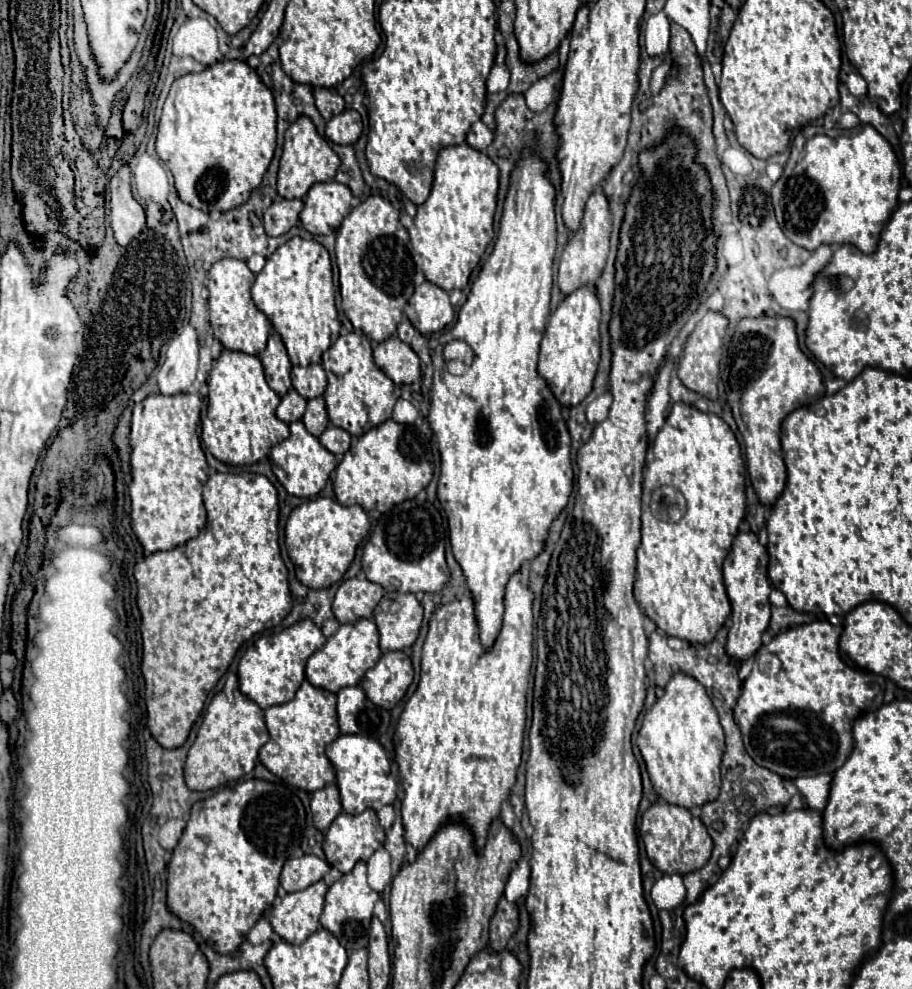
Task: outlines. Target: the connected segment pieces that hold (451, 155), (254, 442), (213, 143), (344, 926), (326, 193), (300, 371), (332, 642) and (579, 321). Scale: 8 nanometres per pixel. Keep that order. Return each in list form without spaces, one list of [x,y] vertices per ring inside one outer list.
[[[469,144],[447,146],[439,152],[435,180],[429,198],[417,206],[409,228],[409,250],[418,270],[441,288],[463,290],[473,268],[493,238],[493,216],[497,208],[499,168],[487,154]]]
[[[223,350],[209,372],[207,386],[207,420],[201,424],[201,438],[217,460],[235,466],[255,464],[265,458],[275,444],[289,438],[289,426],[275,416],[279,396],[269,388],[257,356]]]
[[[241,60],[215,62],[205,70],[189,72],[171,84],[169,96],[161,110],[155,150],[169,166],[175,178],[175,190],[181,200],[205,212],[225,212],[237,204],[243,204],[253,188],[261,184],[275,152],[275,126],[275,98],[273,92],[261,82],[259,74]]]
[[[357,862],[349,874],[343,874],[337,882],[333,882],[329,886],[329,892],[325,896],[325,908],[321,914],[321,924],[329,932],[333,932],[333,936],[337,936],[339,944],[347,952],[365,948],[367,940],[369,940],[373,906],[377,900],[379,900],[379,894],[373,888],[369,888],[369,884],[367,884],[367,864]]]
[[[335,180],[315,182],[303,198],[301,224],[311,234],[333,234],[351,212],[351,190]]]
[[[321,364],[293,366],[291,380],[293,380],[293,388],[307,400],[321,396],[327,388],[327,376]]]
[[[359,618],[357,622],[341,624],[339,630],[327,638],[323,648],[313,652],[311,658],[307,660],[307,668],[305,668],[307,680],[313,686],[339,692],[349,684],[357,684],[363,678],[363,674],[377,664],[381,654],[383,652],[379,648],[379,630],[369,618]]]
[[[585,284],[575,292],[563,296],[557,310],[551,312],[545,336],[541,340],[539,374],[549,382],[561,404],[573,406],[577,404],[577,400],[583,400],[593,388],[601,346],[599,324],[601,324],[601,306],[595,286],[591,284]]]

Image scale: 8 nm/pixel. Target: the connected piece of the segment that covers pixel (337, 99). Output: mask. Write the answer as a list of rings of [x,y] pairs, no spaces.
[[[315,88],[315,106],[321,112],[325,120],[331,120],[333,116],[343,112],[343,98],[329,88]]]

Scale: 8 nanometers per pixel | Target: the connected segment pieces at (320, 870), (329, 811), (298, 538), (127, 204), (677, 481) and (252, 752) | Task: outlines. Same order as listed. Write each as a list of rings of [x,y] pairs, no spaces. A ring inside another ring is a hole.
[[[315,854],[289,858],[281,870],[281,886],[287,892],[297,892],[321,880],[329,872],[329,864]]]
[[[335,782],[327,784],[325,788],[319,788],[311,796],[311,812],[315,826],[325,832],[329,824],[335,820],[335,816],[341,812],[341,800],[339,800],[339,788]]]
[[[311,498],[297,506],[285,526],[285,546],[295,564],[297,578],[313,588],[329,588],[339,582],[355,558],[359,542],[369,534],[369,518],[361,506],[341,506],[333,498]]]
[[[123,164],[109,182],[111,190],[111,226],[121,246],[129,244],[145,228],[145,210],[131,194],[129,164]]]
[[[675,402],[663,428],[653,442],[653,462],[647,464],[643,476],[643,514],[641,514],[641,546],[637,548],[637,582],[635,598],[645,614],[669,636],[677,636],[691,644],[707,644],[731,614],[731,604],[723,586],[723,560],[731,552],[733,538],[745,516],[745,464],[733,430],[717,414],[701,412],[691,404]],[[671,484],[687,500],[687,512],[679,522],[661,522],[649,512],[649,500],[655,486]]]
[[[239,690],[233,692],[233,698],[227,698],[225,692],[217,692],[205,710],[203,724],[197,732],[195,744],[187,754],[187,762],[185,762],[187,786],[205,792],[225,786],[231,780],[239,780],[241,776],[253,770],[259,748],[267,740],[269,740],[269,732],[263,720],[263,710],[253,700],[249,700]]]

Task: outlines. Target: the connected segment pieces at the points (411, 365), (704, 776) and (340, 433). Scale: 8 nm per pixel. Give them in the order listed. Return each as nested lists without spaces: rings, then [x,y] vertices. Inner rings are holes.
[[[397,336],[381,342],[373,350],[375,364],[395,382],[395,384],[413,384],[421,378],[421,362],[419,356],[401,342]]]
[[[683,672],[671,676],[665,694],[655,700],[643,718],[637,746],[653,788],[663,800],[691,808],[717,796],[717,788],[721,786],[719,768],[725,752],[725,734],[711,698],[693,676]]]
[[[333,424],[327,426],[327,430],[319,436],[321,444],[333,452],[333,454],[345,454],[349,450],[349,444],[351,444],[351,434],[345,432],[343,428],[337,428]]]

